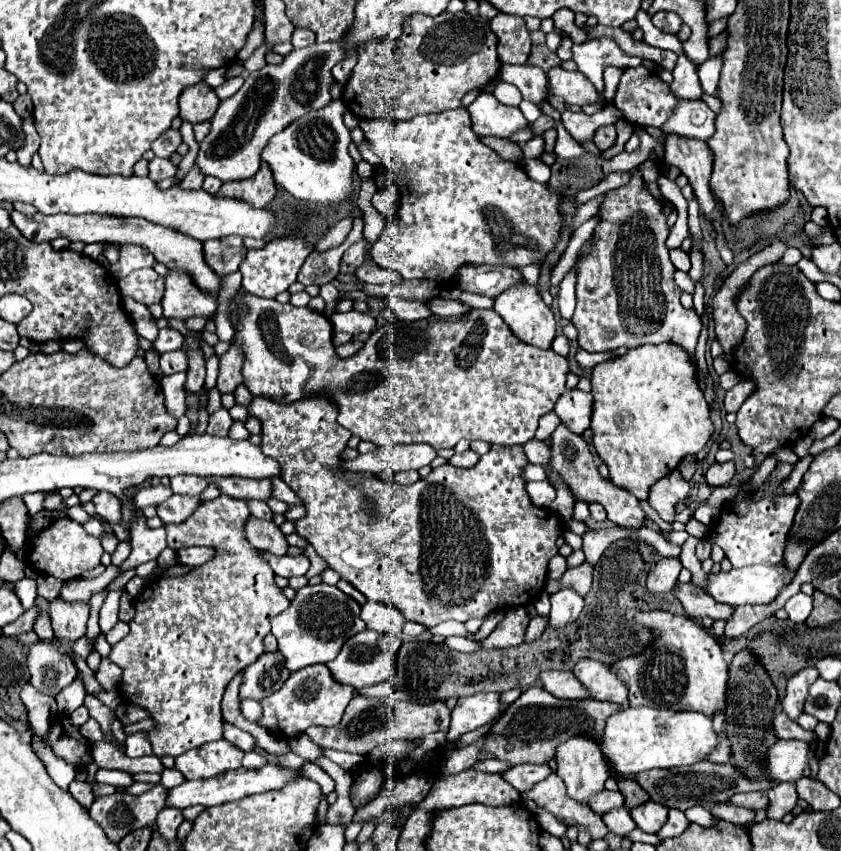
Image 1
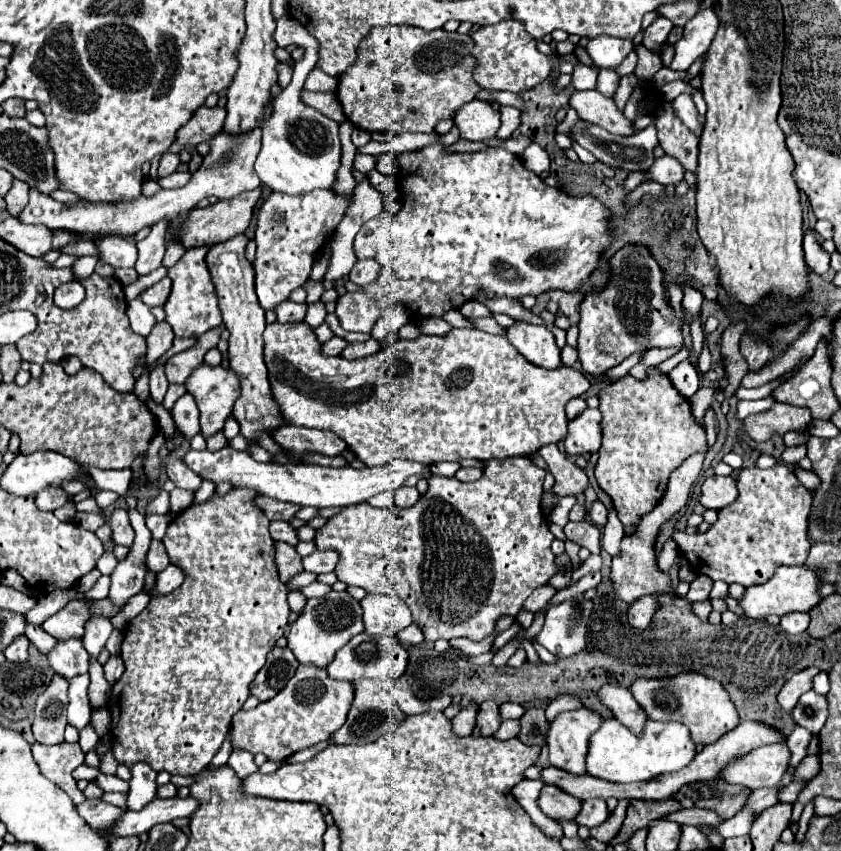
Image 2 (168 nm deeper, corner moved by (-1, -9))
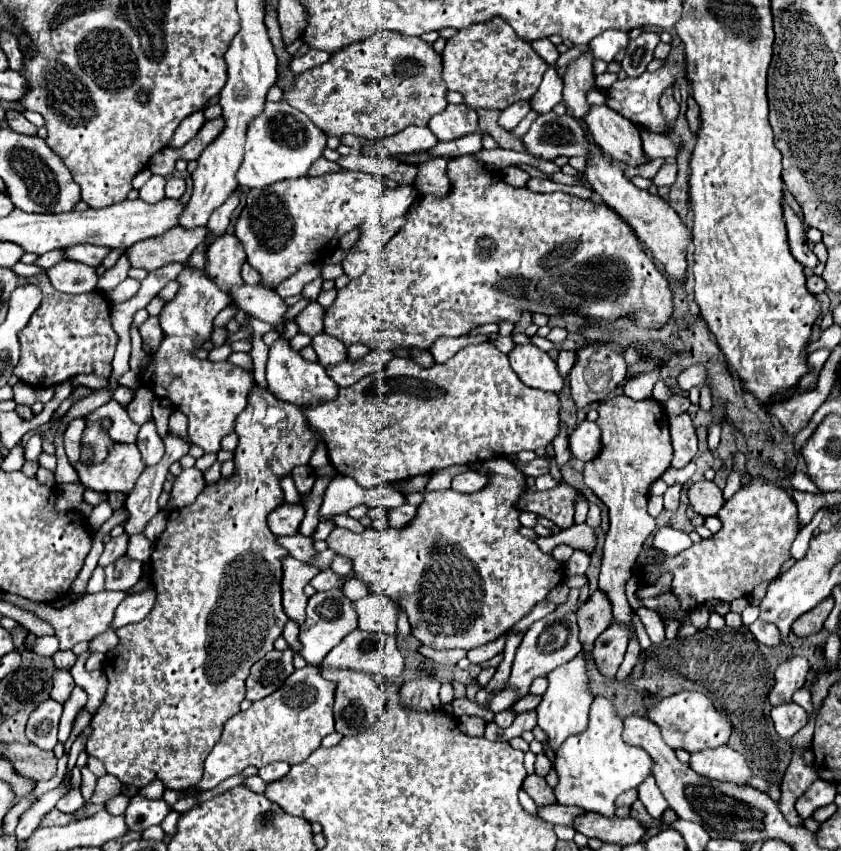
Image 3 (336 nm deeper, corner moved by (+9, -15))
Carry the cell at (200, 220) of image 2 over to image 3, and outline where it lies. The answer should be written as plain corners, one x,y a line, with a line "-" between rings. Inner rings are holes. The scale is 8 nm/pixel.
176,225
158,237
150,237
136,243
132,249
126,251
126,257
130,259
132,267
142,267
146,271
160,269
174,261
186,263
192,251
200,243
204,243
208,233
210,231
206,227
184,229

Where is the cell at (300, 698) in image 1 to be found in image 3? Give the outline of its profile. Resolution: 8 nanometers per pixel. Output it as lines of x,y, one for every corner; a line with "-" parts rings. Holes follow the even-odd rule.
312,665
294,671
286,679
284,687
264,697
262,701
252,703
248,711
240,711
224,725
220,741
206,757
204,777
196,789
214,789
218,783
244,771
250,765
260,769
272,761
286,761
290,765
304,761
314,749
320,747
320,741
334,731
332,705
334,683
326,681

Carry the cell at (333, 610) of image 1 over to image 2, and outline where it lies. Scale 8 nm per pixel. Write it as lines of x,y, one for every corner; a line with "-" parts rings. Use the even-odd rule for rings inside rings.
330,591
324,597
306,601
306,607
298,615
298,619
288,625
288,633
286,633
288,645
286,647
290,647
290,651
302,665
310,663
310,665
318,665
326,669
334,661
336,651
340,651
354,635
362,631
364,631
364,625
362,625
360,603
354,597
350,597
346,591
342,593

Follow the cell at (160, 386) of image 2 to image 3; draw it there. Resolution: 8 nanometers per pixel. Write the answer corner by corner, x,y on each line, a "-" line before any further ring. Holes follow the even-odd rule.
148,421
140,427
136,445
138,445
138,449
142,453
142,461
146,465
156,465
162,459
164,443
162,443
162,437
158,435
158,431
156,431
154,421

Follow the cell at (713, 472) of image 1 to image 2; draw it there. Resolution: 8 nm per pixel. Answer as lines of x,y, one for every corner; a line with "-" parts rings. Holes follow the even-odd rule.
712,475
702,485
700,503
704,507
708,507
708,509
716,509
718,511
718,509
730,505
736,497
738,497
738,493
736,493
736,481
732,477

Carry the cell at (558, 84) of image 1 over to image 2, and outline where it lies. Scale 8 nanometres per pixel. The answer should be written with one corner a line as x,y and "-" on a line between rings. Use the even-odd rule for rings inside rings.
574,91
570,97
570,107
576,109
578,117
604,127
614,135
632,135
632,121
628,121
622,111
614,105
610,97
598,91

